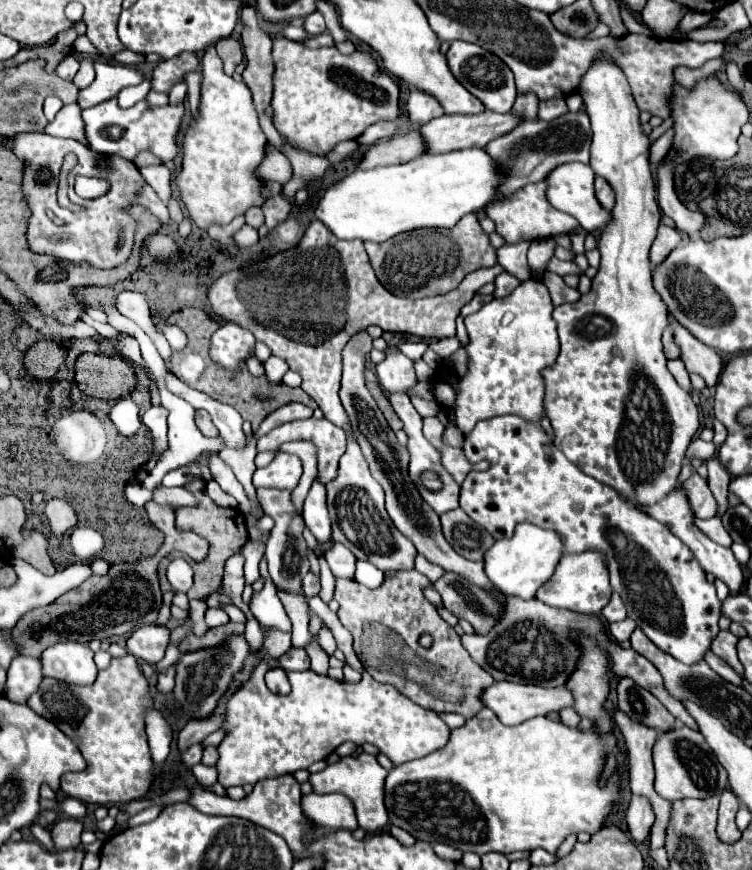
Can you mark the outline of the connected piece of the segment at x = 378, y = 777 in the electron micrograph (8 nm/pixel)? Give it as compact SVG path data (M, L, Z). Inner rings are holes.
M359 752L357 756L345 756L339 762L329 764L325 770L321 770L317 774L311 774L309 780L313 784L313 792L317 792L317 794L331 794L331 792L345 794L355 804L359 826L365 828L371 834L371 832L381 830L389 820L387 808L385 808L385 802L383 802L385 778L387 778L387 770L383 770L379 766L375 756Z

